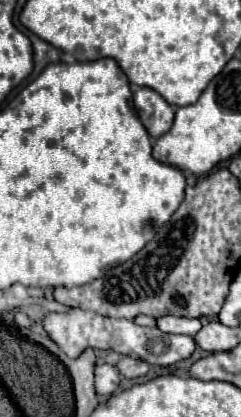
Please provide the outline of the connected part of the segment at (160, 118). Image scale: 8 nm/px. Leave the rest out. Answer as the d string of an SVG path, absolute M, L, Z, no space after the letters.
M140 87L134 93L134 109L152 139L164 135L172 127L174 107L148 87Z

